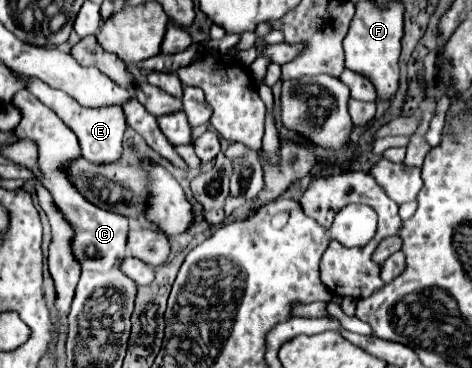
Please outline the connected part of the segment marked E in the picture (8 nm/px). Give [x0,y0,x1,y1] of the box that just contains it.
[28,78,126,164]

